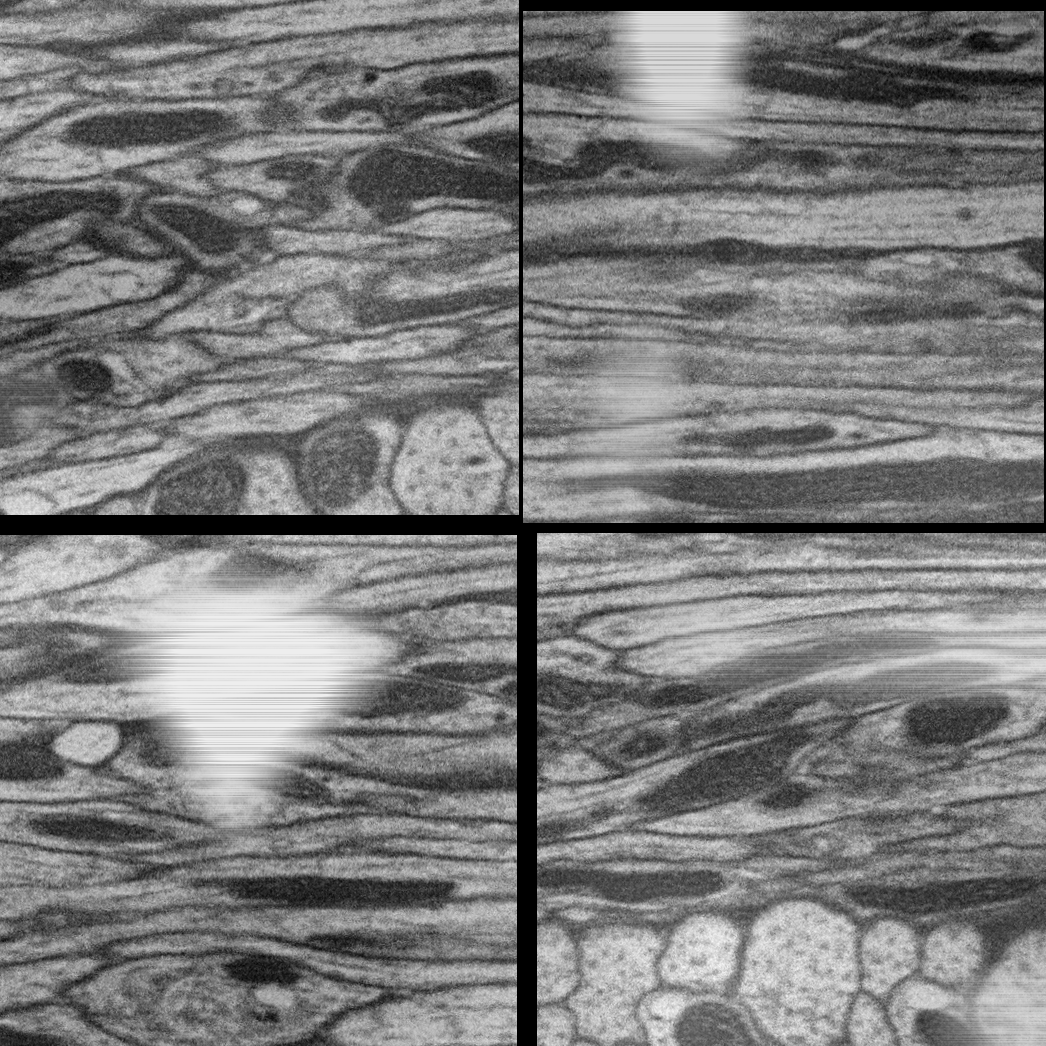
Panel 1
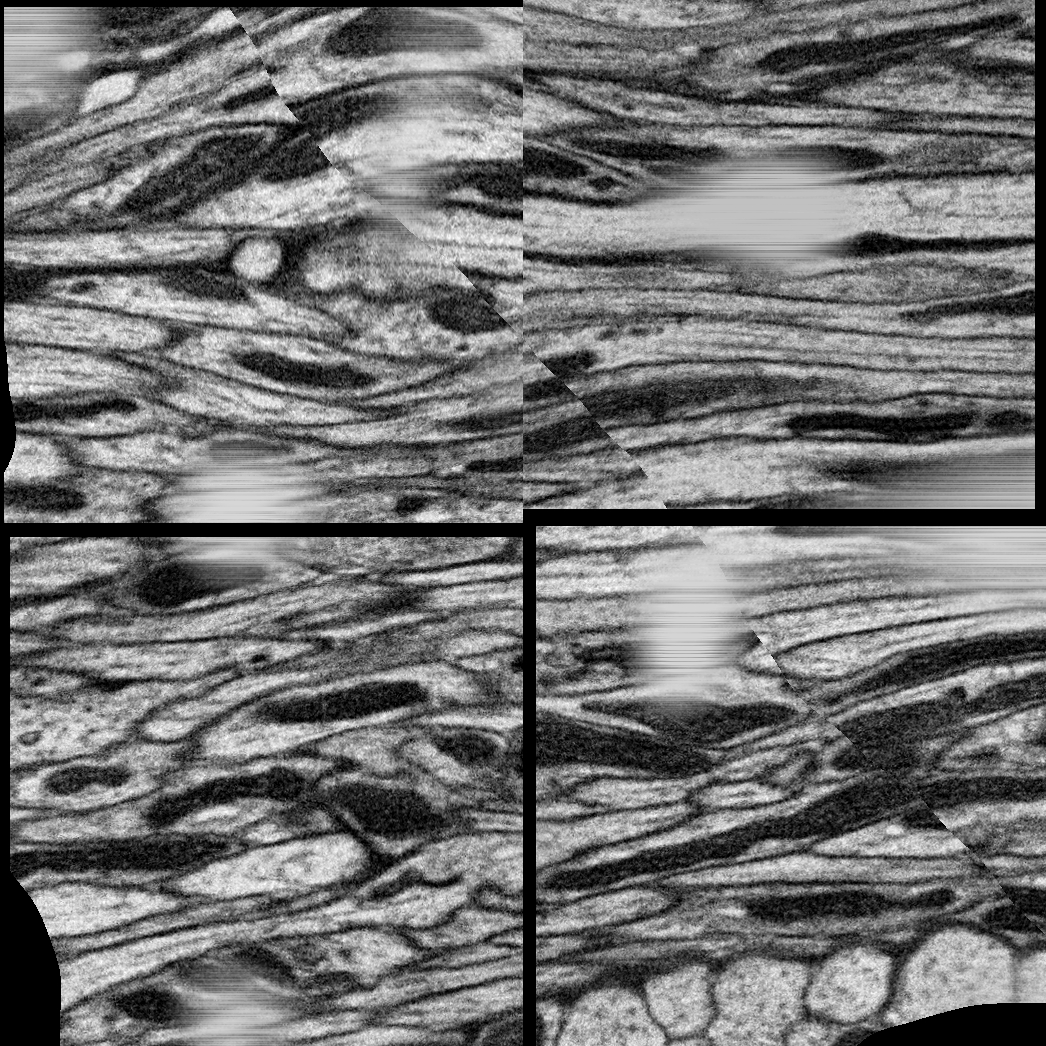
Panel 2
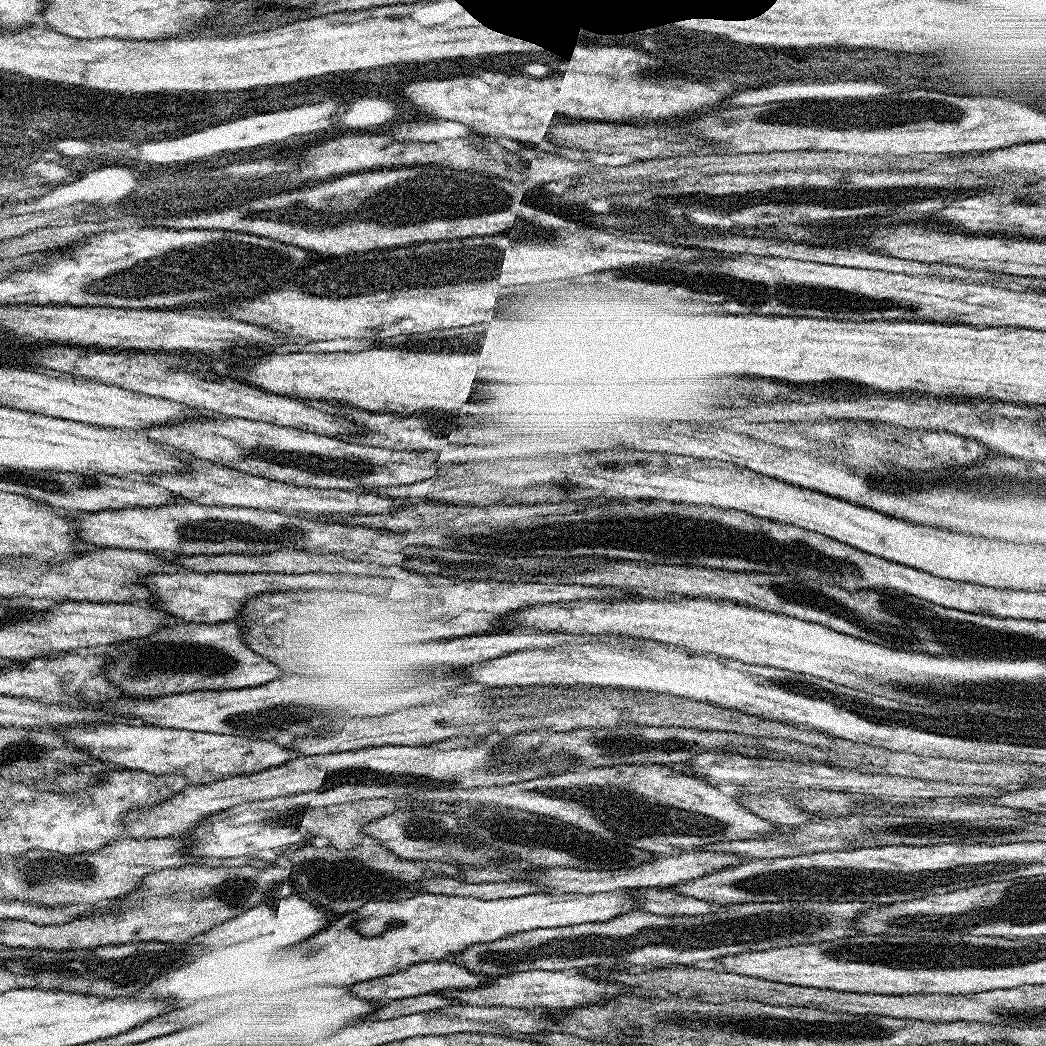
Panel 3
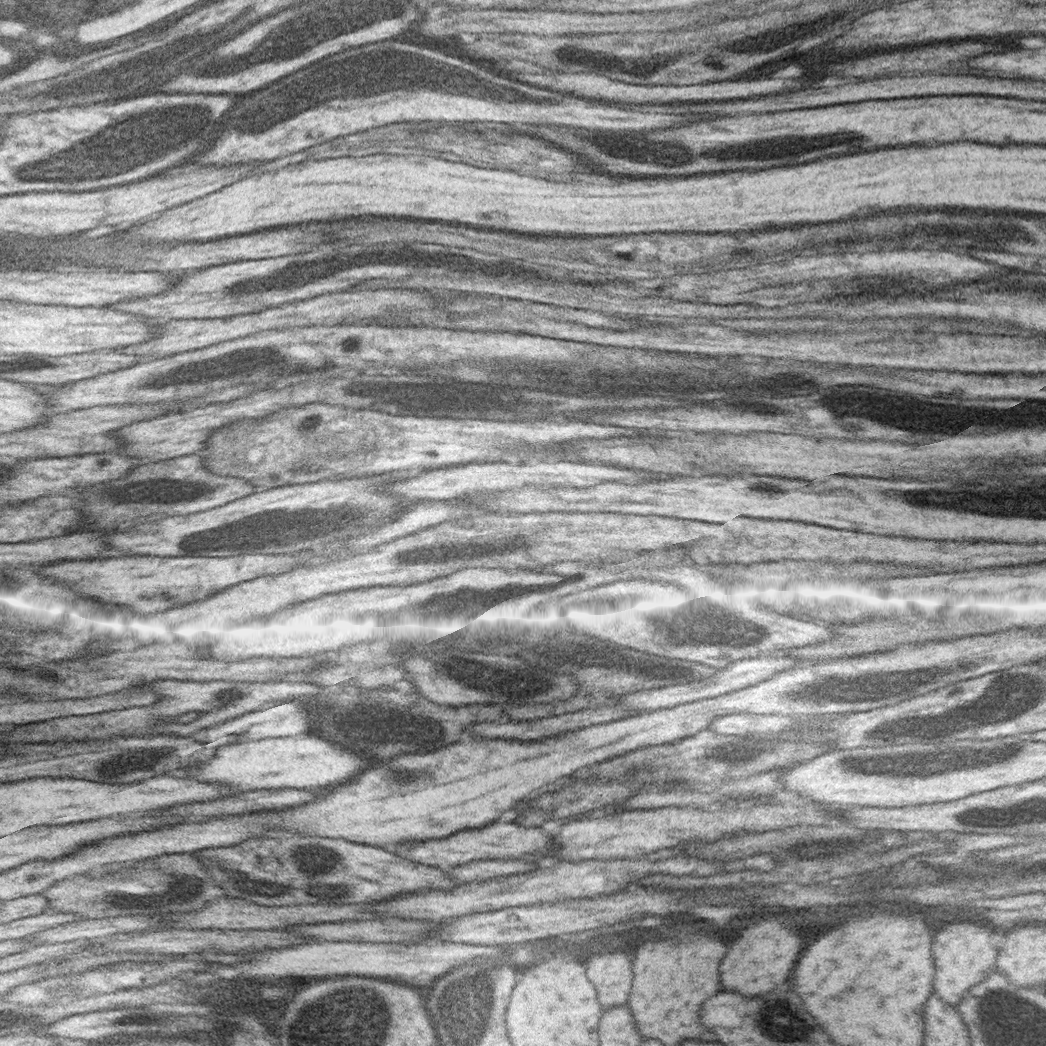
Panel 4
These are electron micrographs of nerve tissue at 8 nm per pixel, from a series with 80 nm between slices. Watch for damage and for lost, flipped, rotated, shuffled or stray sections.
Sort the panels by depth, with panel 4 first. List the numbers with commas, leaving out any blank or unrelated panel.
4, 3, 2, 1

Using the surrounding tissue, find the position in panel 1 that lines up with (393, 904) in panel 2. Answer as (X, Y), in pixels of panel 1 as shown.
(219, 315)

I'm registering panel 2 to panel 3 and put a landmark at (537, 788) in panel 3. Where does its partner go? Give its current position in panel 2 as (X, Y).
(598, 701)

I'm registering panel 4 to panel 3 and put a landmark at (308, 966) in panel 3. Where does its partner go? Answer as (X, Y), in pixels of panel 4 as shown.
(330, 816)

